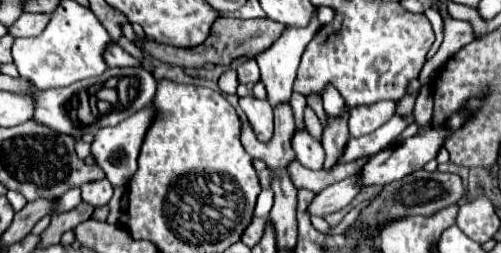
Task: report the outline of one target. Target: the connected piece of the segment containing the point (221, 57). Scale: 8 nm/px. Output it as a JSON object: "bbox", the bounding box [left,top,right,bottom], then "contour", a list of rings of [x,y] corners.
{"bbox":[135,17,283,69],"contour":[[[219,17],[215,19],[211,33],[207,37],[207,41],[203,41],[199,47],[191,47],[191,49],[175,49],[171,45],[161,45],[151,37],[139,37],[135,35],[135,43],[141,51],[145,51],[147,55],[167,63],[167,65],[175,65],[181,69],[199,69],[207,63],[213,65],[231,65],[233,59],[239,57],[257,57],[259,53],[263,53],[265,49],[269,49],[279,35],[283,33],[283,23],[275,23],[273,19],[267,17],[259,17],[259,19],[235,19],[235,17]]]}

